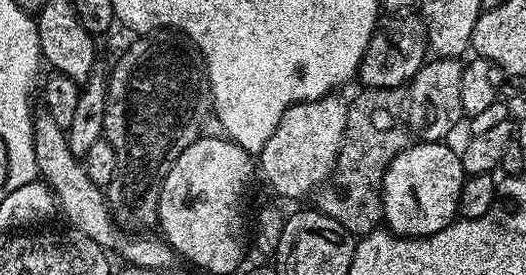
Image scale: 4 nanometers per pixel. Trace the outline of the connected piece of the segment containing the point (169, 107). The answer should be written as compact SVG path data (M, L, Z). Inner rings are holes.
M178 31L146 34L147 41L135 41L119 57L115 70L107 77L105 140L117 151L117 175L105 186L107 203L120 222L131 227L151 227L159 220L159 196L163 180L169 175L177 155L201 136L205 117L212 112L211 85L199 49Z

